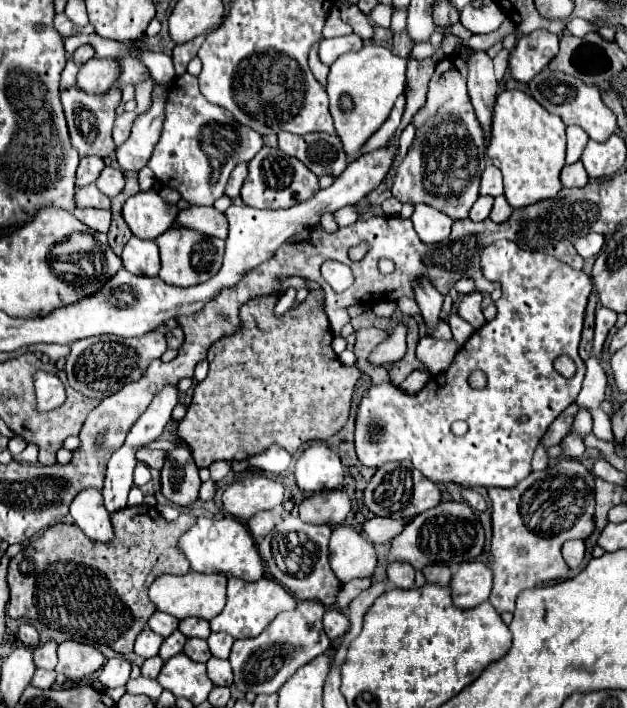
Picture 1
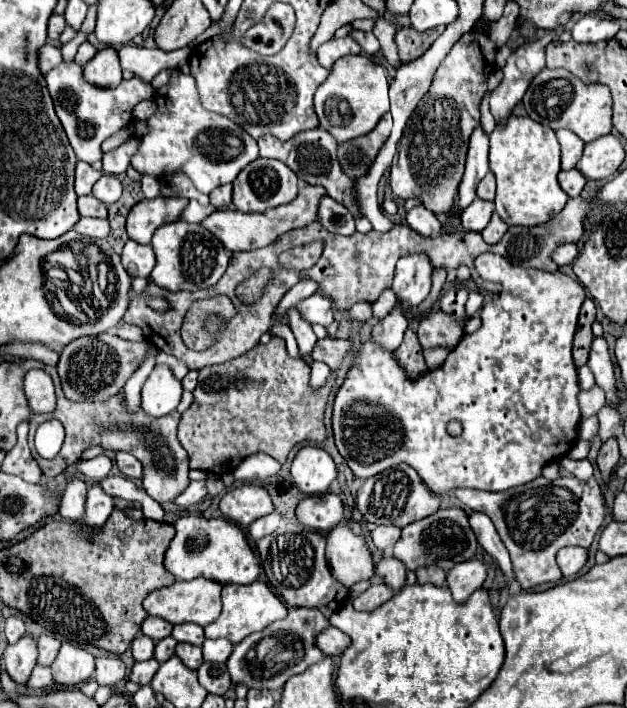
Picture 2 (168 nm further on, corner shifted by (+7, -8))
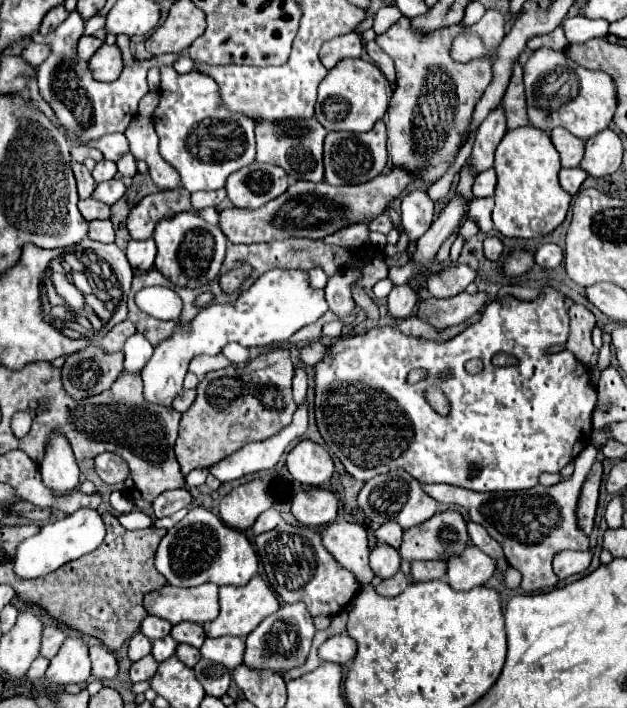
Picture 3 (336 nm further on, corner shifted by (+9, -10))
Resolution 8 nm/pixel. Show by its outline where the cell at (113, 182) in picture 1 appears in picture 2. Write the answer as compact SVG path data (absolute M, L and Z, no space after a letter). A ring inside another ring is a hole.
M102 175L102 177L94 183L92 195L94 195L96 199L100 199L102 203L110 205L110 203L114 203L114 201L120 199L120 195L122 195L122 183L120 183L118 177L114 177L114 175Z

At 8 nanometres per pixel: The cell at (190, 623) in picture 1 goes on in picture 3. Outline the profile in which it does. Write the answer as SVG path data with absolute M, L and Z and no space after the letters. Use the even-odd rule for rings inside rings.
M188 621L174 625L172 631L170 631L170 635L172 635L178 643L186 643L186 645L192 645L192 647L198 647L198 649L200 649L200 645L202 645L204 639L206 639L202 625L198 625L198 623L188 623Z

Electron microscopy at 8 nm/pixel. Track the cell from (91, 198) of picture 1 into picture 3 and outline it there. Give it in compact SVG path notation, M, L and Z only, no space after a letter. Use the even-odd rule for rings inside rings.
M88 197L84 201L78 201L78 209L82 213L82 217L86 221L94 221L94 219L108 219L110 217L110 207L96 201L94 197Z

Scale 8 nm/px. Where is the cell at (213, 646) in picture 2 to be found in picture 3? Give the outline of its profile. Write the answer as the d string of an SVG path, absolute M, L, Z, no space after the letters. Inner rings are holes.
M218 637L218 639L206 639L200 647L200 653L204 659L212 659L228 669L238 667L242 663L244 655L244 639L240 637Z

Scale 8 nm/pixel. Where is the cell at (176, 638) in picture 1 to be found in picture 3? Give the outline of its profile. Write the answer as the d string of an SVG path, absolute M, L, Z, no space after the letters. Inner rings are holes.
M168 635L168 637L164 637L164 639L154 641L154 647L152 647L152 655L154 655L154 659L156 659L158 663L166 661L168 657L172 657L172 655L174 655L176 645L178 645L178 643L176 643L170 635Z

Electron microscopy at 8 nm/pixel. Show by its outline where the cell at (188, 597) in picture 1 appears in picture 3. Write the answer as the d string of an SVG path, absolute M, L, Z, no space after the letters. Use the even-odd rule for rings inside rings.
M204 583L200 587L172 587L166 585L144 597L148 615L162 617L172 625L180 621L208 623L218 617L218 587Z

